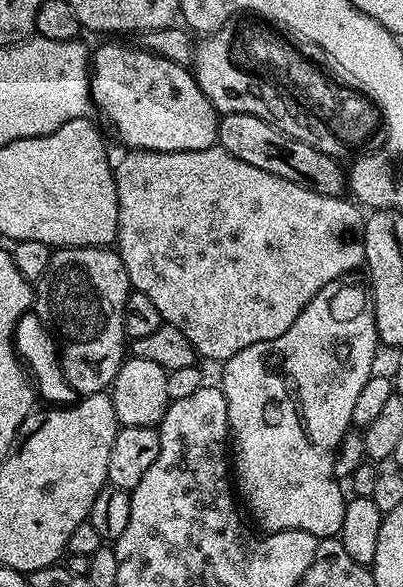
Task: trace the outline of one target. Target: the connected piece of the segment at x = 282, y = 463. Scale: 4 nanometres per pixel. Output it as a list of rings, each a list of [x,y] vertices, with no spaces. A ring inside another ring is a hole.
[[[335,281],[329,283],[312,297],[306,308],[272,341],[260,341],[256,345],[248,345],[248,349],[240,349],[231,359],[221,364],[222,380],[220,386],[224,397],[228,401],[228,421],[230,422],[230,435],[232,436],[232,467],[238,470],[236,475],[236,487],[240,492],[240,499],[250,506],[250,515],[259,523],[263,532],[272,531],[303,531],[312,533],[317,539],[332,539],[341,536],[344,525],[344,509],[346,508],[347,496],[342,496],[342,487],[334,476],[334,454],[346,435],[346,430],[352,427],[352,409],[356,405],[356,397],[360,397],[360,389],[369,381],[370,376],[375,374],[374,354],[380,350],[378,342],[378,330],[376,329],[376,317],[374,316],[374,301],[365,286],[358,283],[346,283],[350,281]]]

